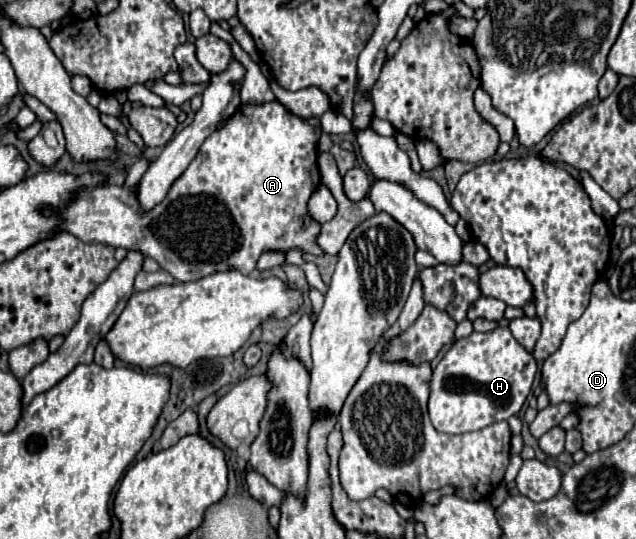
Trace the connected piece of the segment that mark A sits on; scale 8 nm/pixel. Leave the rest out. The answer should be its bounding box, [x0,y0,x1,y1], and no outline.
[60,100,324,282]

